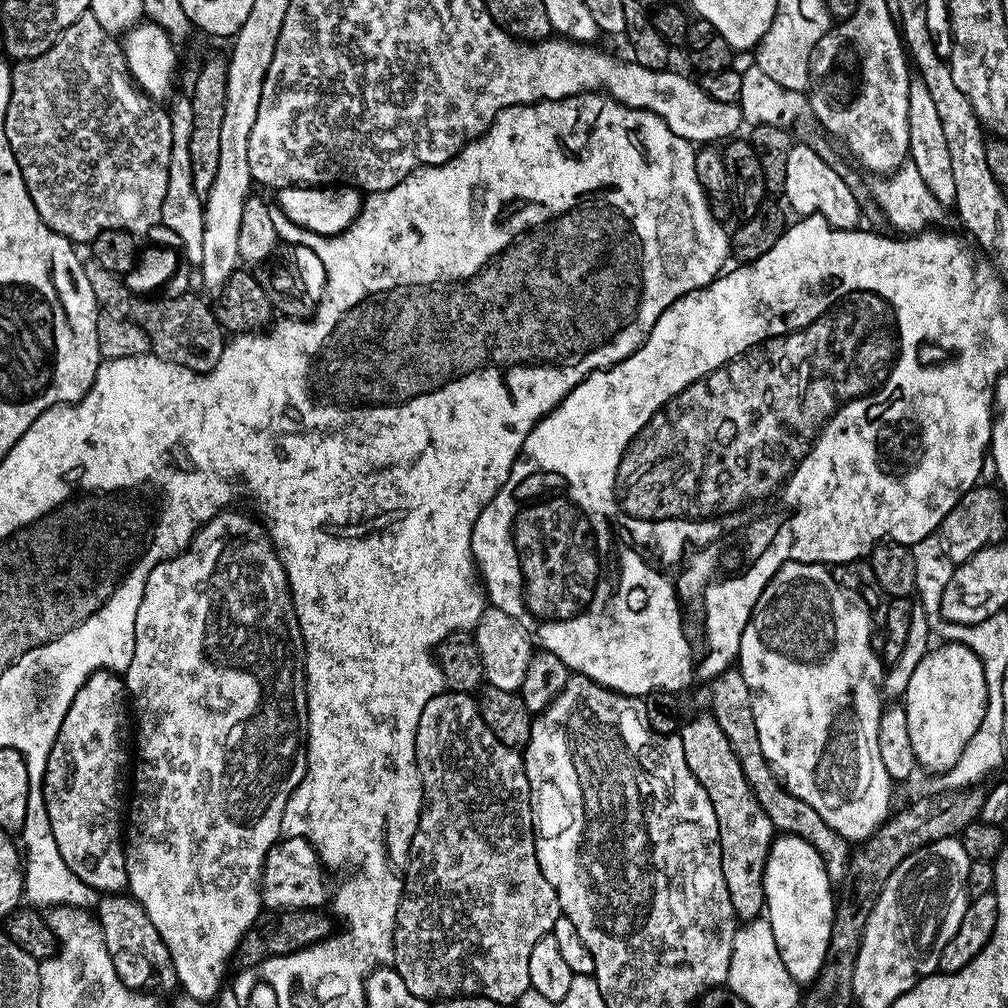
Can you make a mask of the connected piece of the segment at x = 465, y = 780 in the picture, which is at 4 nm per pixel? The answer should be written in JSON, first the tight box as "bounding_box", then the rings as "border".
{"bounding_box":[392,690,562,1006],"border":[[[445,690],[430,698],[430,702],[426,702],[422,718],[418,718],[416,765],[420,771],[420,787],[424,789],[424,806],[420,810],[420,821],[408,851],[408,869],[404,871],[404,893],[400,899],[394,926],[392,964],[402,982],[406,982],[406,990],[423,1000],[435,1002],[454,996],[484,996],[502,1006],[515,1005],[521,994],[530,987],[530,953],[534,951],[534,945],[543,936],[551,933],[557,918],[562,915],[558,894],[554,886],[546,882],[546,874],[542,874],[538,866],[536,834],[532,830],[530,782],[526,778],[523,755],[517,749],[508,748],[502,742],[498,742],[498,738],[494,738],[490,726],[486,726],[482,718],[475,695]]]}

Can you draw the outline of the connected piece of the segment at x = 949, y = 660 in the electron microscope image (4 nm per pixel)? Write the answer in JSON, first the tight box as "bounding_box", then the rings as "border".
{"bounding_box":[902,642,988,774],"border":[[[944,642],[941,645],[941,648],[936,646],[929,650],[915,667],[902,697],[916,763],[935,774],[949,772],[954,762],[958,762],[962,750],[966,750],[966,742],[974,738],[974,730],[982,723],[988,701],[986,674],[982,674],[978,654],[961,644]]]}

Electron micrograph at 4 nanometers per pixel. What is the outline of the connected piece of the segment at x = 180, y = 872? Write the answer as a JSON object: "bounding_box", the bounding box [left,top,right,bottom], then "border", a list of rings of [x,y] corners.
{"bounding_box":[122,510,308,1002],"border":[[[221,510],[213,520],[201,524],[196,537],[183,552],[150,570],[150,578],[146,578],[146,590],[142,594],[142,606],[138,606],[134,622],[134,658],[122,676],[134,703],[134,752],[140,755],[134,760],[134,784],[136,780],[136,792],[140,797],[133,808],[131,805],[126,816],[124,865],[128,875],[127,891],[133,900],[144,907],[150,922],[154,922],[154,930],[158,930],[162,942],[166,942],[179,987],[184,987],[191,999],[201,1002],[215,1001],[221,995],[225,987],[224,975],[228,972],[228,959],[237,955],[240,939],[262,915],[260,879],[264,859],[281,839],[280,827],[286,802],[308,769],[308,750],[302,750],[308,738],[306,653],[292,591],[288,589],[288,575],[276,547],[272,545],[267,527],[255,515],[252,517],[244,512],[232,511],[236,510]]]}

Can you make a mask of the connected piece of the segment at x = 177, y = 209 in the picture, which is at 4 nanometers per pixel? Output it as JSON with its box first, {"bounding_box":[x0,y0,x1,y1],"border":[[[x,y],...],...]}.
{"bounding_box":[160,99,204,266],"border":[[[191,99],[176,100],[170,107],[172,117],[172,145],[170,146],[170,178],[166,178],[166,198],[162,198],[160,223],[164,224],[174,234],[178,234],[178,242],[186,259],[192,266],[202,262],[202,230],[204,229],[204,202],[202,197],[194,190],[194,177],[190,170],[190,129],[194,126],[194,110]]]}

